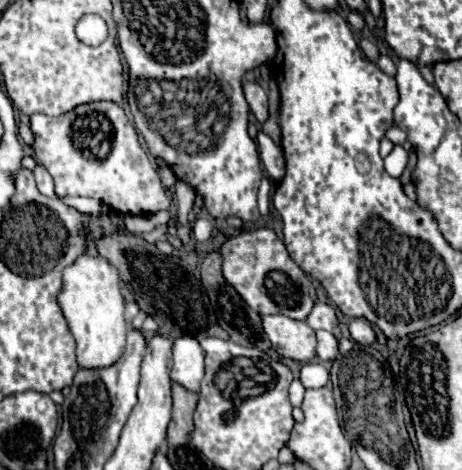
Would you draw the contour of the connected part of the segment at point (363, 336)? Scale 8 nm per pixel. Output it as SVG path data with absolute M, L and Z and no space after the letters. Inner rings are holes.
M356 317L356 319L350 321L350 335L356 343L360 343L364 347L370 347L370 345L376 343L376 333L364 317Z

